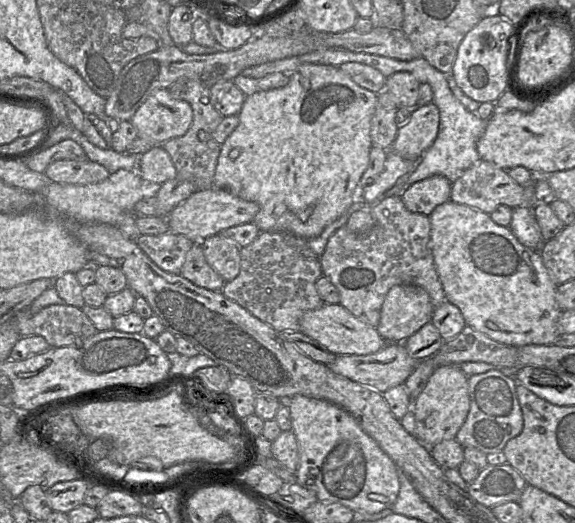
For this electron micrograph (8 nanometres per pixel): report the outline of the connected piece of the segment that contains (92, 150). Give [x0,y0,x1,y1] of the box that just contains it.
[74,133,140,174]

